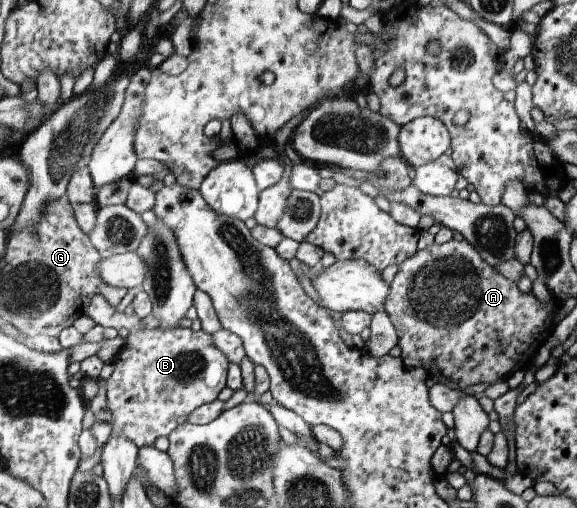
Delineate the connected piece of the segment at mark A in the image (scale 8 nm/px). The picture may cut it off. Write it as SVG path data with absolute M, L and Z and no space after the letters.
M452 239L441 245L433 243L428 248L416 251L414 256L398 265L396 278L390 284L391 296L387 300L384 312L388 314L392 324L394 324L394 328L396 328L398 335L397 345L400 346L400 357L404 364L408 368L422 367L427 369L428 372L435 366L440 376L446 378L449 382L455 382L460 388L474 386L474 384L494 384L503 379L506 380L514 372L518 372L518 370L528 372L528 370L534 367L534 354L540 350L541 346L546 344L546 340L552 336L552 331L554 330L554 322L552 322L552 314L550 314L550 306L548 304L554 304L556 300L552 298L545 304L540 302L532 291L528 292L528 294L522 294L514 280L508 280L508 277L504 276L500 270L488 264L480 256L479 250L466 239L462 241Z

